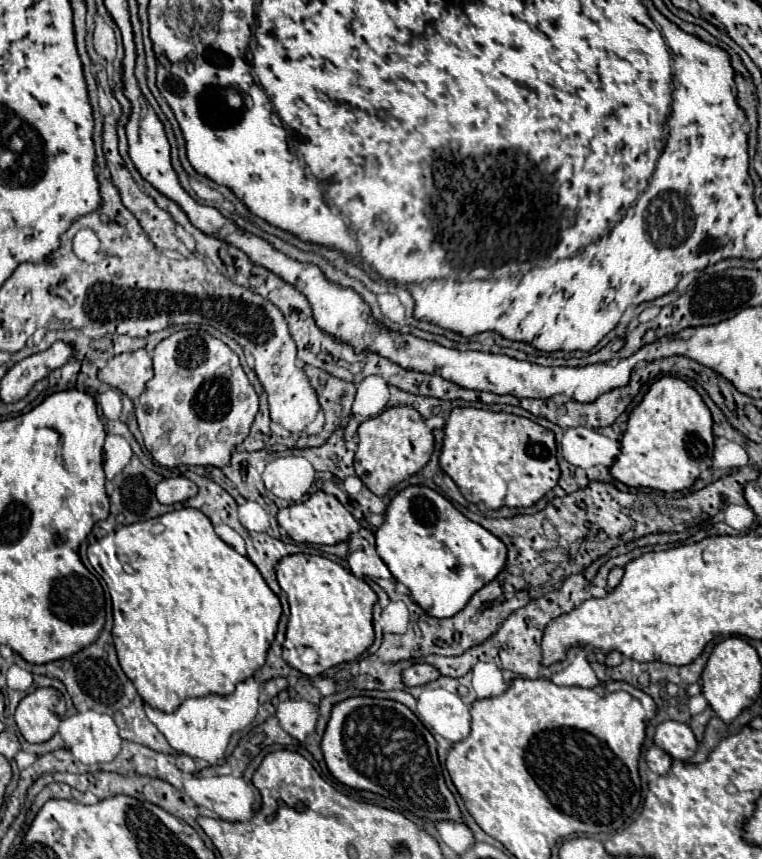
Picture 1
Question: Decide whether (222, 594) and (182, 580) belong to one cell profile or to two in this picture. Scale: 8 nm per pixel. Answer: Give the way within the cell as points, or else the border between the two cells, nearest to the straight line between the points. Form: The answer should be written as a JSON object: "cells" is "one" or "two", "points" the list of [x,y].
{"cells":"one","points":[[214,597],[194,578]]}

